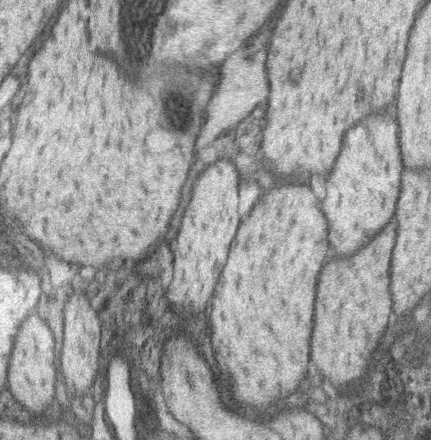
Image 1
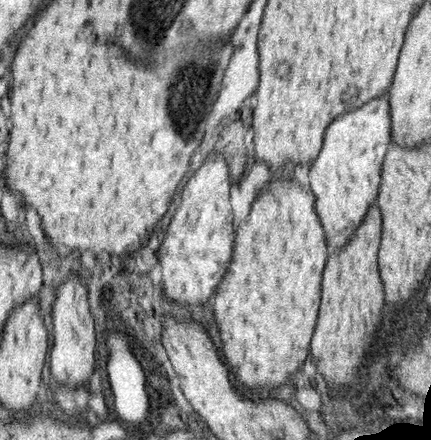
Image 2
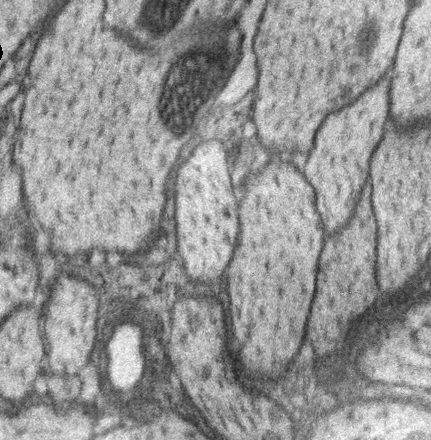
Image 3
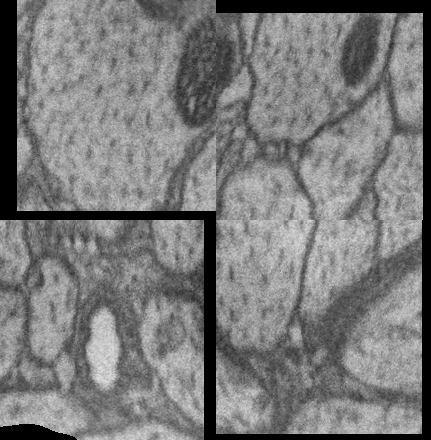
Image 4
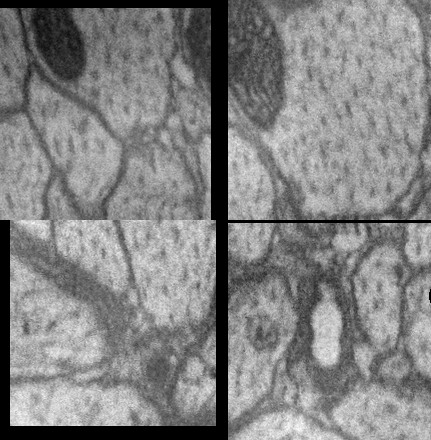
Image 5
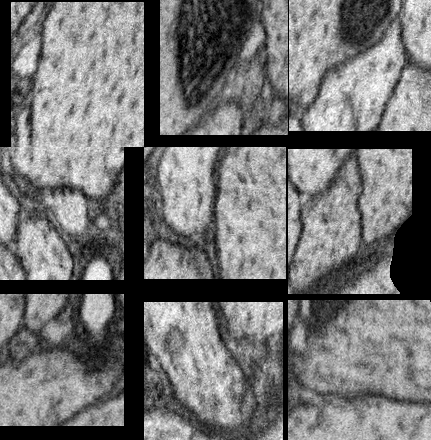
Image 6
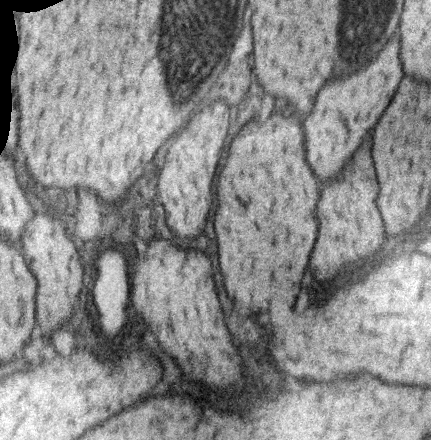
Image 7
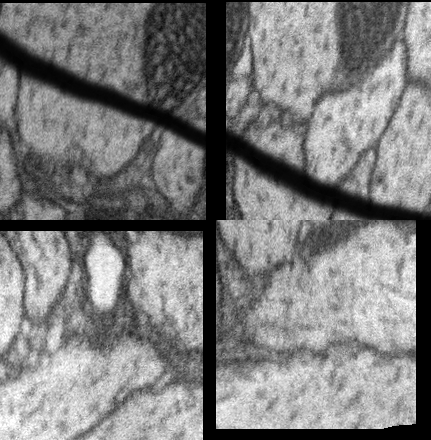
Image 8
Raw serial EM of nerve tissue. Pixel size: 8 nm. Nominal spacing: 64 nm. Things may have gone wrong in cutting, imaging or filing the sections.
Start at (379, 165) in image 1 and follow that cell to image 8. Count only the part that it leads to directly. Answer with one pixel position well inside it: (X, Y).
(346, 123)

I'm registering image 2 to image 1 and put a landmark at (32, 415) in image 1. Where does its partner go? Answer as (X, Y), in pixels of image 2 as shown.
(19, 424)

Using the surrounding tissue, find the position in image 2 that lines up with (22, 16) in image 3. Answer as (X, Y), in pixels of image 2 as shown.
(0, 12)

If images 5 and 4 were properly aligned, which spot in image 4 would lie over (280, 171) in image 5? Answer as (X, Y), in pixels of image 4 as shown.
(171, 163)

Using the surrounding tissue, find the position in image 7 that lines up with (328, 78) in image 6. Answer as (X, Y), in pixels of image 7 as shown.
(327, 98)

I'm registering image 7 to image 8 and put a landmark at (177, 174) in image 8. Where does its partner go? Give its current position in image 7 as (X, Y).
(180, 189)

